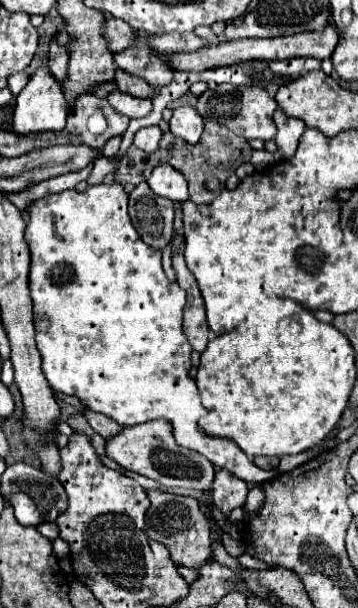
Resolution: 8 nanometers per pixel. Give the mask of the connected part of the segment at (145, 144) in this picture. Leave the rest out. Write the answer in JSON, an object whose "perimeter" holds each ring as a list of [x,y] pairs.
{"perimeter":[[[158,126],[142,128],[134,136],[134,146],[140,148],[140,150],[144,150],[144,152],[154,152],[156,146],[160,144],[160,138],[162,138],[162,130]]]}

